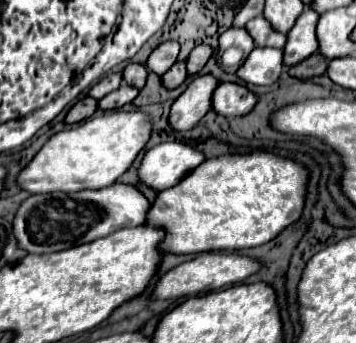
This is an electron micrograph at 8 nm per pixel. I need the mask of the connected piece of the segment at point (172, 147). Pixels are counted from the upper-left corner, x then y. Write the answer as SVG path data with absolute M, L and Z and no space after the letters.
M158 144L146 152L140 166L140 180L154 190L166 190L176 186L186 174L198 168L206 160L204 152L184 144Z

